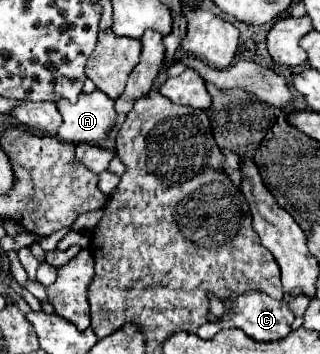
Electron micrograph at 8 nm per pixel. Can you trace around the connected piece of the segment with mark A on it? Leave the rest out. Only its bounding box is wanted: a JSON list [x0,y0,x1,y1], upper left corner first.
[56,89,116,145]

